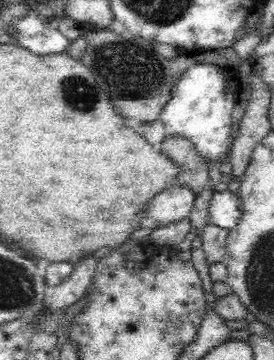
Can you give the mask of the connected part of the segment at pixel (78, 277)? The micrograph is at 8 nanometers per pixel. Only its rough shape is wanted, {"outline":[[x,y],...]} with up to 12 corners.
{"outline":[[95,250],[78,262],[60,285],[48,287],[42,302],[53,309],[83,297],[101,259]]}

